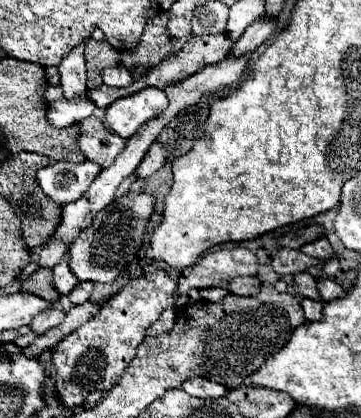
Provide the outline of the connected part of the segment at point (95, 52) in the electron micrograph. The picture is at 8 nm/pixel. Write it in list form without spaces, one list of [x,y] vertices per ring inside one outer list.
[[[106,39],[104,41],[86,41],[86,69],[88,69],[88,89],[102,85],[102,69],[120,65],[120,51],[116,51]]]

